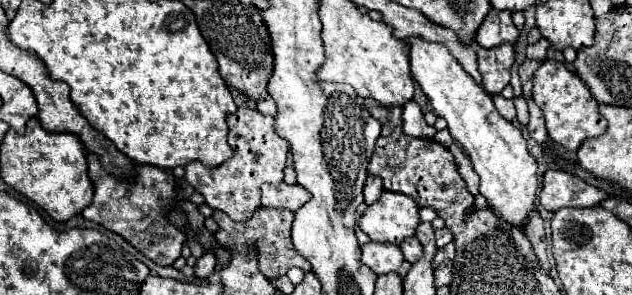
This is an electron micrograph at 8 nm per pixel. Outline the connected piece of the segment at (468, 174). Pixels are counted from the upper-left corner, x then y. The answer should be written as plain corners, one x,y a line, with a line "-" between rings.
452,147
450,151
452,151
454,159
456,159
456,165
458,165
458,171
460,171
462,179
466,181
468,191
476,197
476,195
478,195
478,175
476,175
476,171
474,171
474,167
472,167
468,155
466,155
460,147

